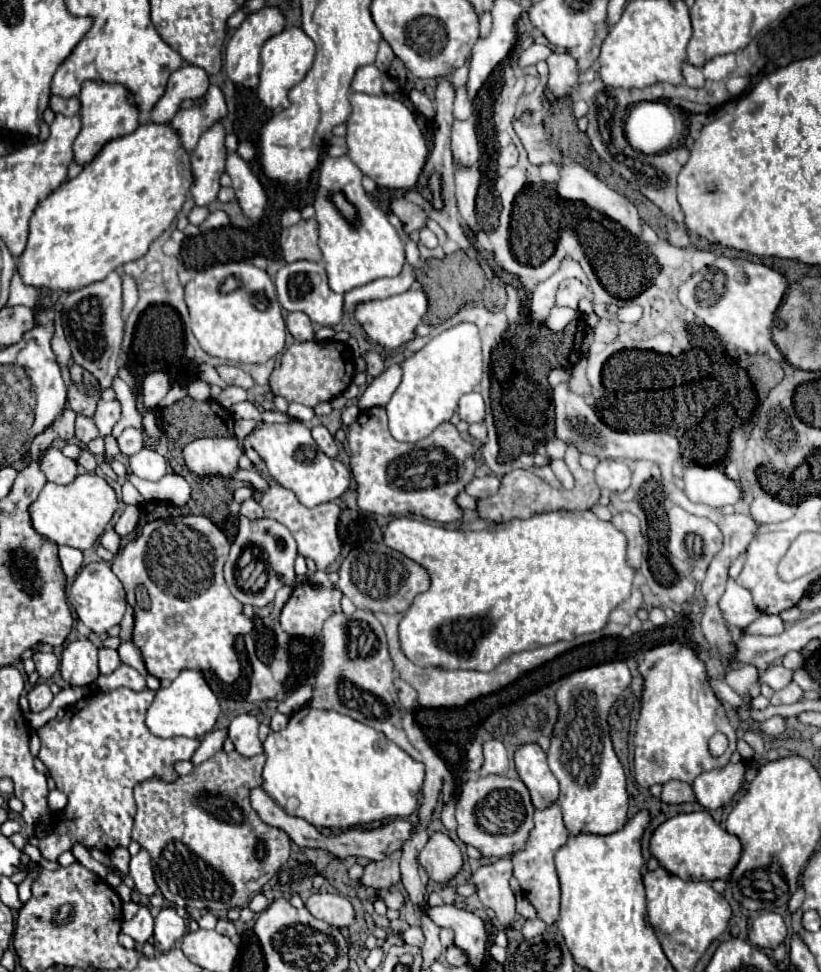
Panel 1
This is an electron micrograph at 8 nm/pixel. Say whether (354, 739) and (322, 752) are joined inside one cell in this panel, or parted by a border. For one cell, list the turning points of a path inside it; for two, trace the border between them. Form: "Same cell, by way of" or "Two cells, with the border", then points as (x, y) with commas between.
Same cell, by way of (345, 743)

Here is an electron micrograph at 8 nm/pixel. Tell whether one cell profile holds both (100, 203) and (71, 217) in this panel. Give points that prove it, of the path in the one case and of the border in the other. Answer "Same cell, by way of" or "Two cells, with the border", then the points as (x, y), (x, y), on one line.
Same cell, by way of (85, 211)

